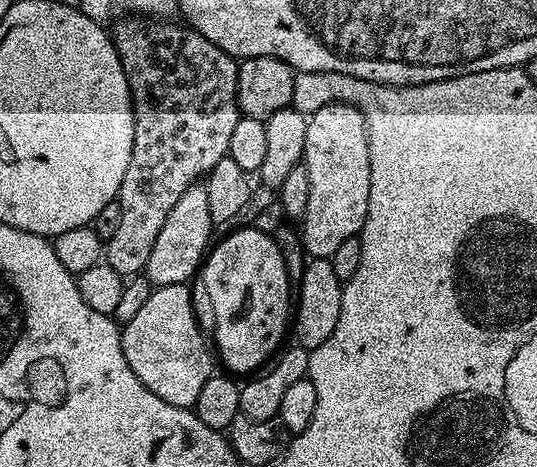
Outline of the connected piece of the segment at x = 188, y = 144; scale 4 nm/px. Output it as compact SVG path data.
M121 18L111 28L113 44L117 47L129 83L129 92L133 96L135 122L131 162L127 162L127 174L123 174L123 182L115 201L119 206L119 226L103 248L104 263L112 266L122 278L144 273L147 258L155 246L155 238L159 238L159 230L163 230L163 222L167 222L167 214L171 214L171 209L175 207L175 202L179 202L183 190L208 176L215 162L229 154L231 134L239 119L238 61L192 28L180 23L169 23L173 22L161 18Z

